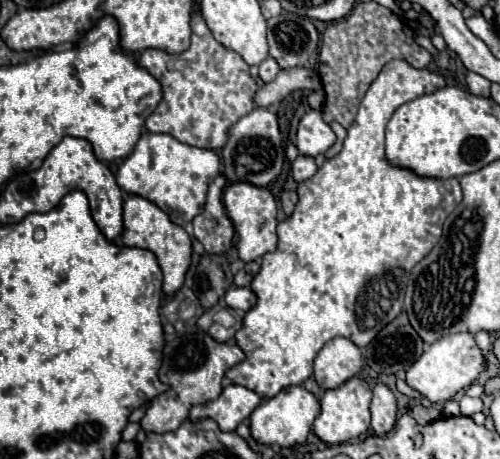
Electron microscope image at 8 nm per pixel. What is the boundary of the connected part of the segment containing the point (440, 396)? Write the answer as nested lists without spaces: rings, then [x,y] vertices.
[[[470,333],[448,335],[432,345],[426,345],[422,357],[414,361],[410,369],[406,369],[406,383],[432,405],[442,405],[478,379],[478,373],[484,371],[482,359],[482,351],[476,347],[476,341]]]

